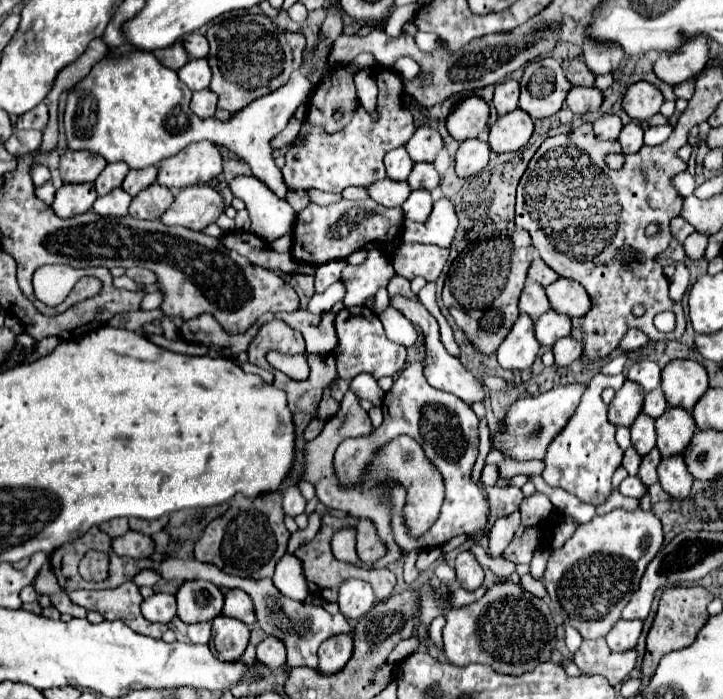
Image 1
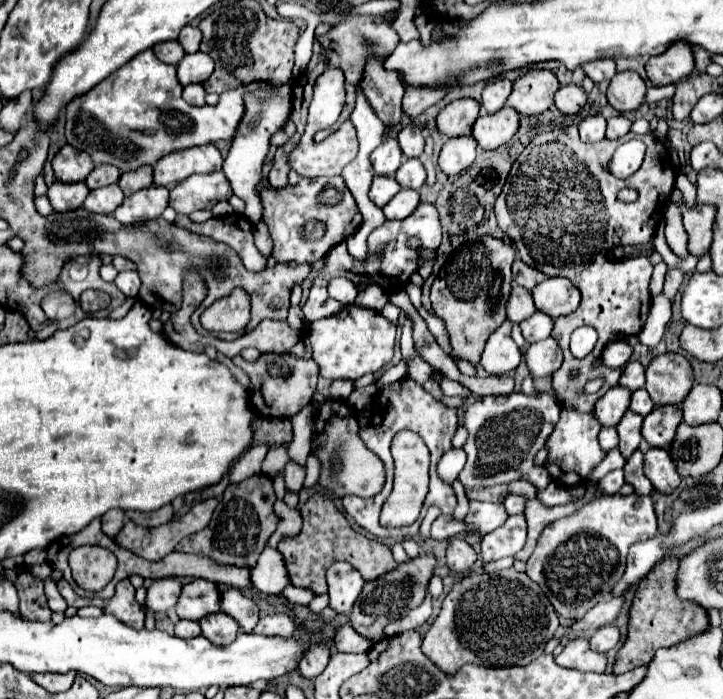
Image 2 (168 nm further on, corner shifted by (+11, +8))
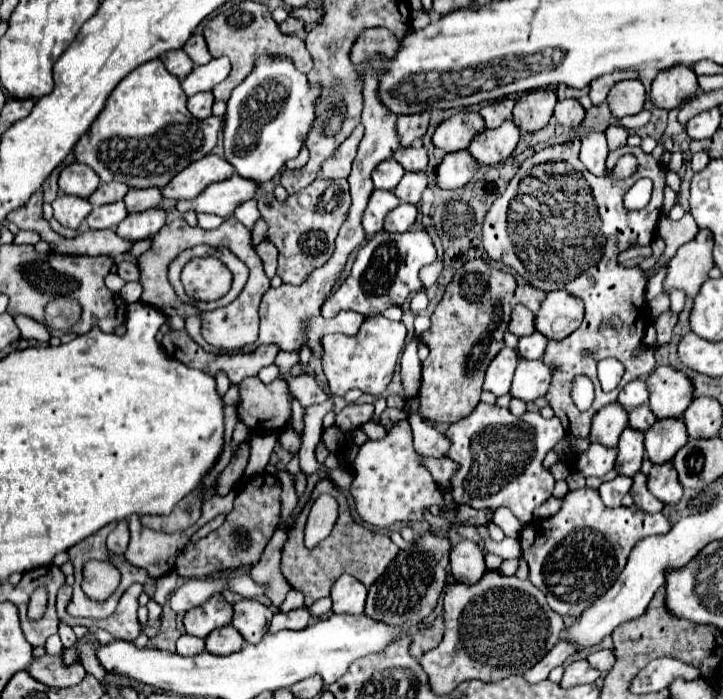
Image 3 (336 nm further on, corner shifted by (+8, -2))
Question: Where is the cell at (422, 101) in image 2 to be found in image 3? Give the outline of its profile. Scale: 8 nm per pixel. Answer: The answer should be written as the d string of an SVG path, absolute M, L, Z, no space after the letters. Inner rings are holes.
M415 114L415 118L397 118L397 134L401 146L411 146L415 138L423 138L427 132L427 124L429 124L427 114Z

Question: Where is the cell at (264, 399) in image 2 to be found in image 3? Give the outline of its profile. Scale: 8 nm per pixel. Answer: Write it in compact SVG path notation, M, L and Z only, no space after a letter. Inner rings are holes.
M247 378L239 384L239 422L249 430L279 430L291 418L291 394L285 380L263 384L259 378Z

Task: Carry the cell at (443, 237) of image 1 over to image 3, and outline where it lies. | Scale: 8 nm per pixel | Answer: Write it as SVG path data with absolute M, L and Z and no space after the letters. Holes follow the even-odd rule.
M417 226L415 230L403 234L377 232L359 252L353 264L351 274L345 282L325 300L321 314L325 318L333 318L341 310L353 310L363 316L377 316L391 306L403 306L407 298L417 294L423 284L419 280L419 270L427 264L433 264L437 258L435 246L429 234Z

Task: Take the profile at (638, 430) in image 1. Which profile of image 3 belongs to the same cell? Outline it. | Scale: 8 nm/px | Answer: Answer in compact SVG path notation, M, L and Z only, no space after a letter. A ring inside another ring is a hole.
M625 428L619 438L619 446L617 446L615 470L623 476L635 476L641 470L643 454L645 454L643 434L631 428Z

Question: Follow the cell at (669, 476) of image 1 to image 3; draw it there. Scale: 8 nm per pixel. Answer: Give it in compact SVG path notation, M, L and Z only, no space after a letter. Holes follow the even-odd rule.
M671 462L655 464L651 468L647 476L647 488L663 504L677 504L683 496L683 486L679 486L679 480L675 478L675 468L671 466Z

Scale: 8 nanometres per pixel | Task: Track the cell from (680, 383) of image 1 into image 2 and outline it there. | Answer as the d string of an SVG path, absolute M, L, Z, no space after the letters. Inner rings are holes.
M666 352L666 354L654 356L652 362L646 366L646 390L652 394L652 400L658 406L660 404L680 404L688 396L694 382L696 380L694 380L692 366L690 366L688 358L682 354Z

